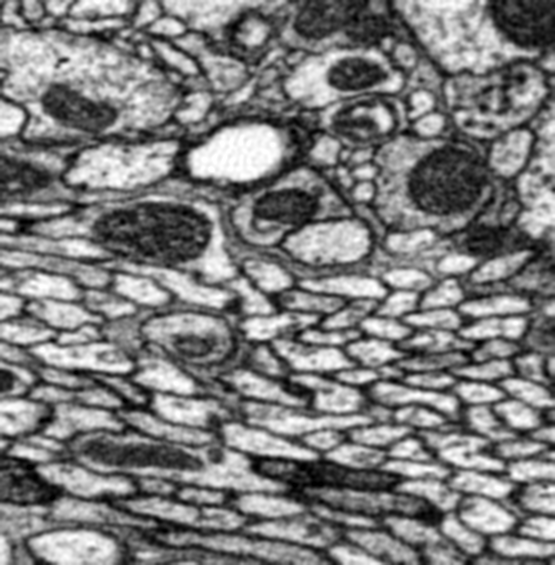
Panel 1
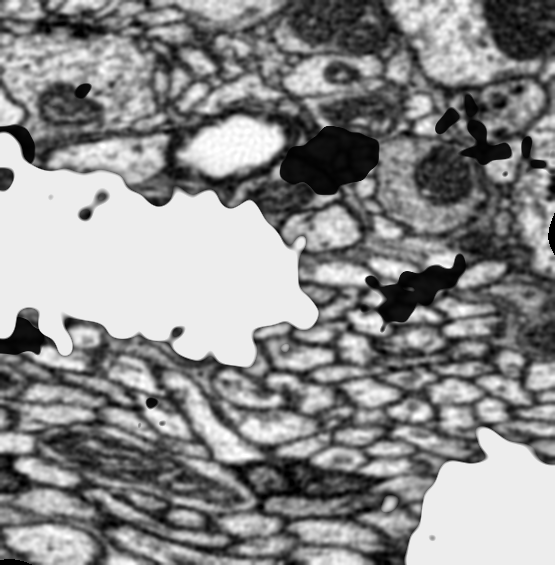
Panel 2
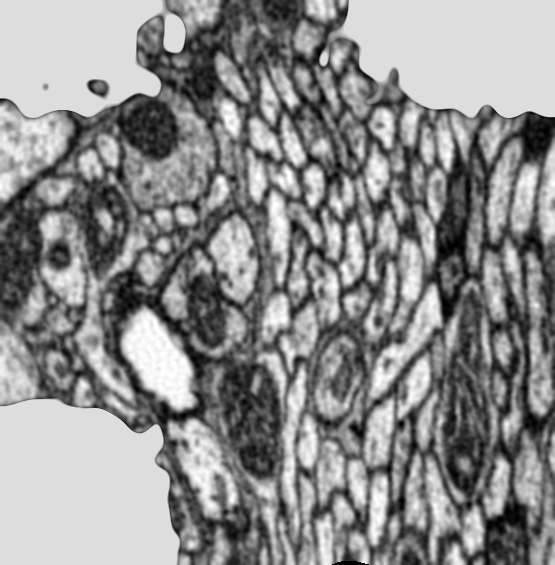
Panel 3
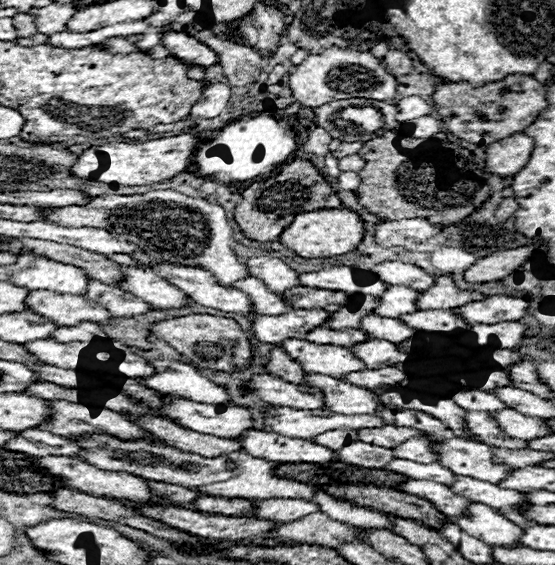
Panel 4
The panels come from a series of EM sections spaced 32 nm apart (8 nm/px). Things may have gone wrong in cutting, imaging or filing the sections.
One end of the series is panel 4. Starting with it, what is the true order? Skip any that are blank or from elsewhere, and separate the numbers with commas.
4, 1, 2, 3

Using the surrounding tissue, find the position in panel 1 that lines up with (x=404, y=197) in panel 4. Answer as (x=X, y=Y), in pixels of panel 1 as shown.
(x=416, y=204)

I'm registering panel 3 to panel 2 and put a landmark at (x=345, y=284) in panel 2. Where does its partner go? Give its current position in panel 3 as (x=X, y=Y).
(x=286, y=215)

